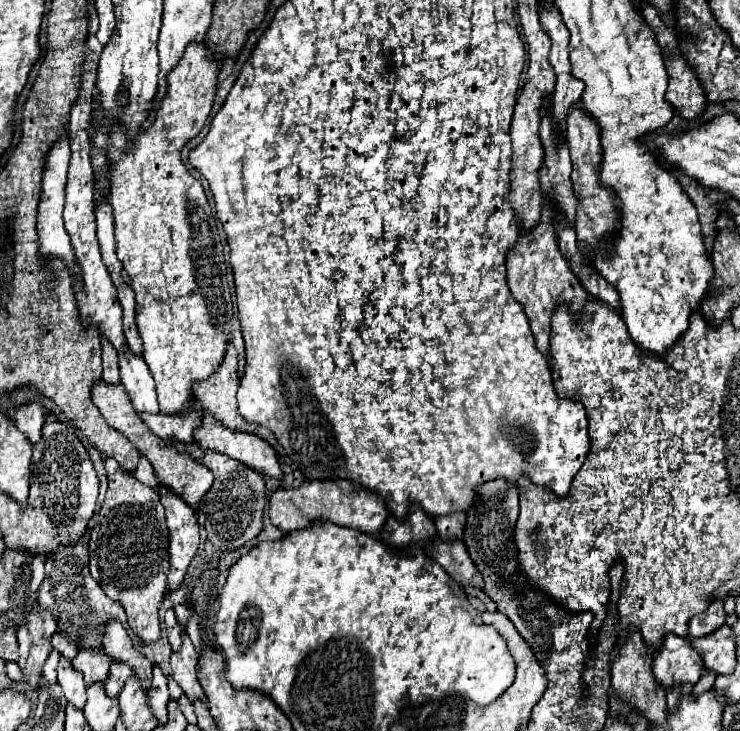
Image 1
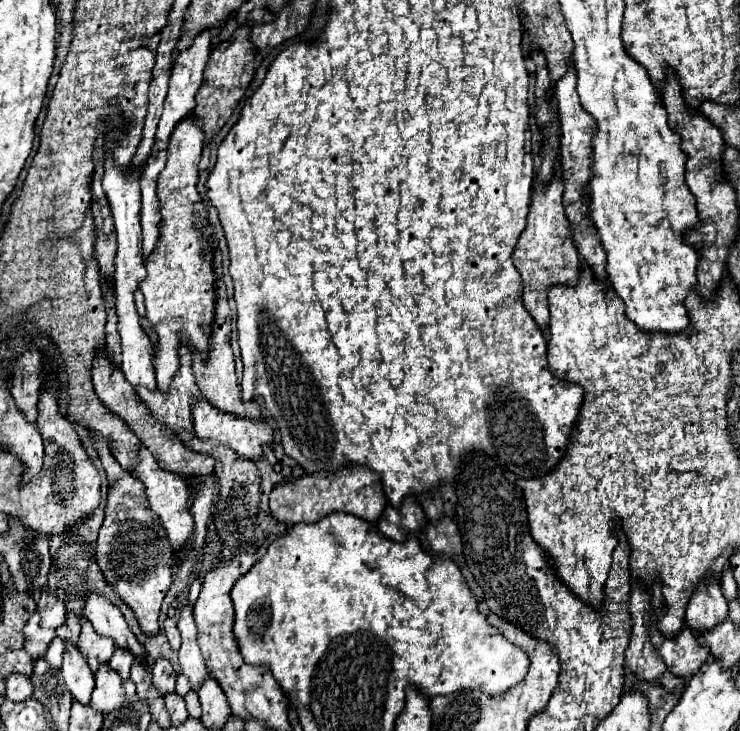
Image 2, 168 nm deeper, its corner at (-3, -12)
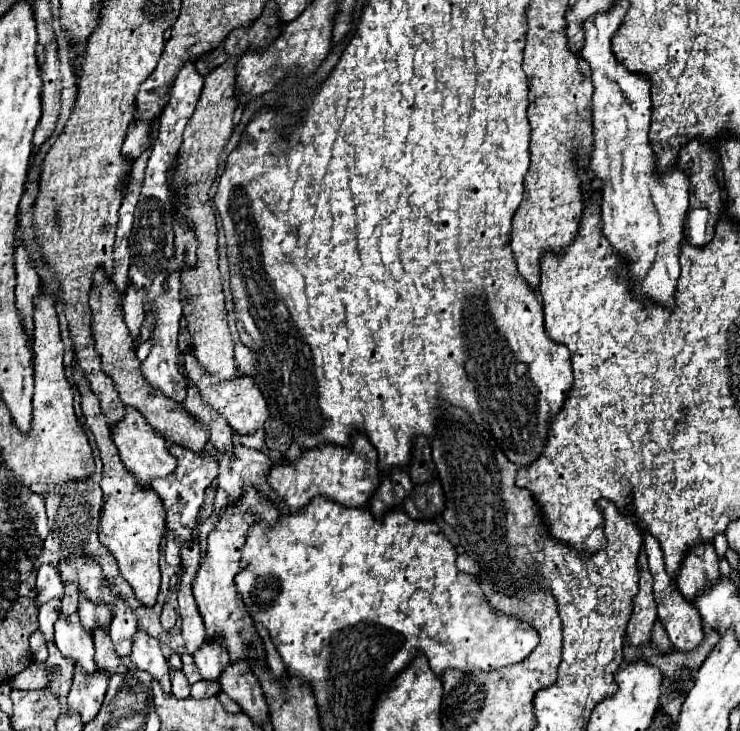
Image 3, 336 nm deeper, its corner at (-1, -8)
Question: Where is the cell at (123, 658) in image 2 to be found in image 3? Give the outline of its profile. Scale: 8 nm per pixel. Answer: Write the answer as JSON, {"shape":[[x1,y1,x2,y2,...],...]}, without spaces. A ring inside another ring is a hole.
{"shape":[[116,596,114,612,112,612,112,624,110,624,110,636,114,642,114,650,120,658,130,654,134,630,138,630,134,610,130,608,130,604,124,598]]}

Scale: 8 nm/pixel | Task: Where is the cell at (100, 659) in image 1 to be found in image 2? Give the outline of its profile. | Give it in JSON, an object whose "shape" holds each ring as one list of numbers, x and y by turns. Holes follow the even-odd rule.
{"shape":[[86,618,82,620,82,632,80,632,78,646,80,646,80,652,86,656,86,662,92,672,98,672,102,664,108,664,114,654,112,640,104,636,96,636,92,624,88,624]]}

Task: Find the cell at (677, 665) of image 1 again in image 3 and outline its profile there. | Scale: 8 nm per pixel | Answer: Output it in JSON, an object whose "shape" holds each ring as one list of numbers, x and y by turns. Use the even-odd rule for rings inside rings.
{"shape":[[644,530,644,548,648,552,648,564,650,564,650,572,654,576,654,598,658,602,658,618,660,622,664,624,668,636,670,636,670,642,682,650,682,652,688,652,688,650,694,650,702,638,704,638,704,628,702,628,702,618,698,616,698,610,692,602,688,602,682,592,678,592,678,586,674,582,674,578,670,578,670,574,666,572,664,568,664,558,662,558,662,550,660,550,660,544,654,536,650,536,648,530]]}

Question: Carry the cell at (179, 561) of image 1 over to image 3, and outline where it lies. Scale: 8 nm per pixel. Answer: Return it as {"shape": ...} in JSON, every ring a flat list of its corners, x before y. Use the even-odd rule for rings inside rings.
{"shape":[[126,406,126,414,120,422,114,424,112,436,114,436,116,448,120,450,122,462,138,478,138,482,142,482,142,486,150,488,152,478,162,478,162,476,168,476,170,472,174,472,176,460,166,450,166,440,162,436,158,436,158,432,146,422,146,418,136,408]]}

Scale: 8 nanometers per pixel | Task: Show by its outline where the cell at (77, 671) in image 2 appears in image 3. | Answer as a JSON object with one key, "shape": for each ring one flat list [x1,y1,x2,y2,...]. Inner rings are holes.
{"shape":[[78,612,68,618,58,618,54,622,56,628,56,646,64,656,74,658,78,666,82,666,88,674,96,670,94,662,94,642,92,634,80,624]]}

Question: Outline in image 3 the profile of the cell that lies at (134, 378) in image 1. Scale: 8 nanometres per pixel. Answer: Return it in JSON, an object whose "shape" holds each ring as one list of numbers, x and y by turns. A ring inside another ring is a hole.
{"shape":[[128,284,126,296,124,296,124,316,128,330,134,338,138,338,138,328,144,322,144,310,142,310,142,300,144,300,144,290,136,290,132,284]]}

